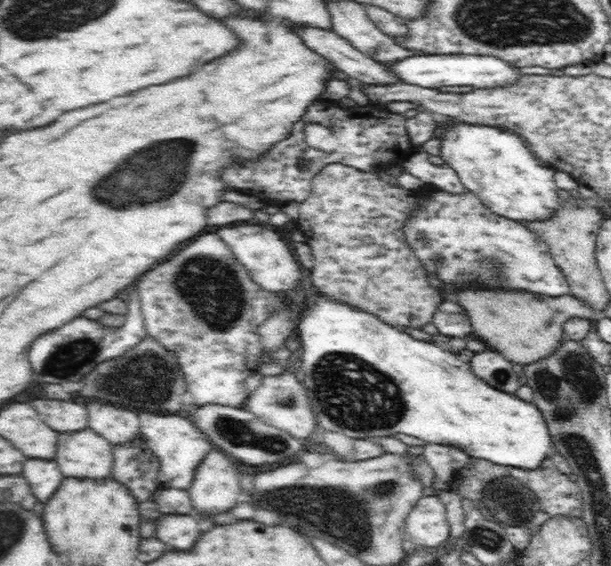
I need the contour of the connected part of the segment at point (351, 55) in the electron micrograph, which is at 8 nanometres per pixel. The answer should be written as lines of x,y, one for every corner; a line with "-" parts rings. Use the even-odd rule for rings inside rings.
303,28
299,34
309,48
325,56
338,70
345,72
350,78
357,78
365,85
405,84
392,70
392,65
369,58
332,30

